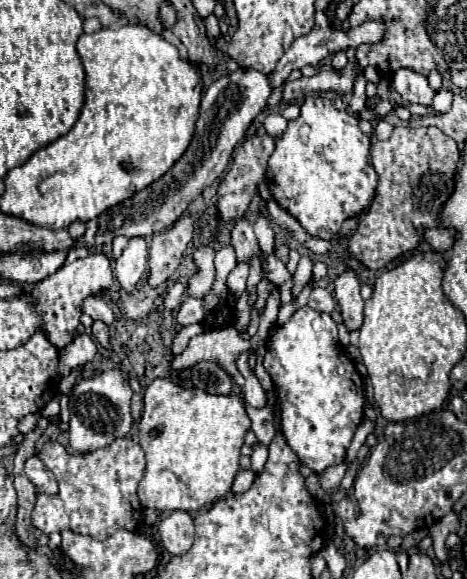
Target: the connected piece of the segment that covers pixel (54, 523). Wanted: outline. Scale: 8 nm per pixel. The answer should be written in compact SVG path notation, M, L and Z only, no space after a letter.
M123 437L105 449L85 455L71 455L59 441L45 441L37 455L55 475L59 493L37 495L37 503L31 513L31 525L35 529L47 535L53 531L73 531L79 535L89 535L97 541L105 541L117 529L135 529L141 523L143 515L137 499L137 485L143 479L145 455L135 441Z

